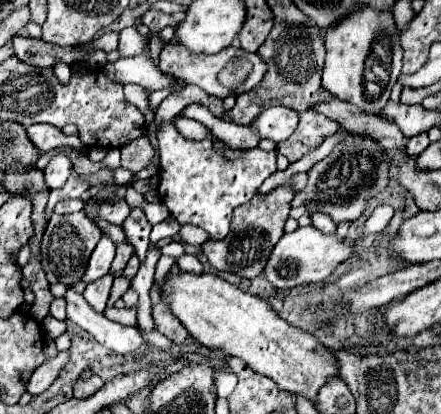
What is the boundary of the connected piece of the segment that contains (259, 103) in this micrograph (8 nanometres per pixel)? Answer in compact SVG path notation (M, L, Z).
M274 23L270 35L258 49L258 55L266 59L268 71L264 79L246 93L240 93L236 99L236 105L224 121L240 123L240 125L250 125L264 109L274 107L274 105L284 105L288 109L294 109L298 113L310 109L318 101L330 101L334 99L322 85L322 67L324 67L324 41L320 37L320 29L314 25L308 27L294 27L286 23Z

